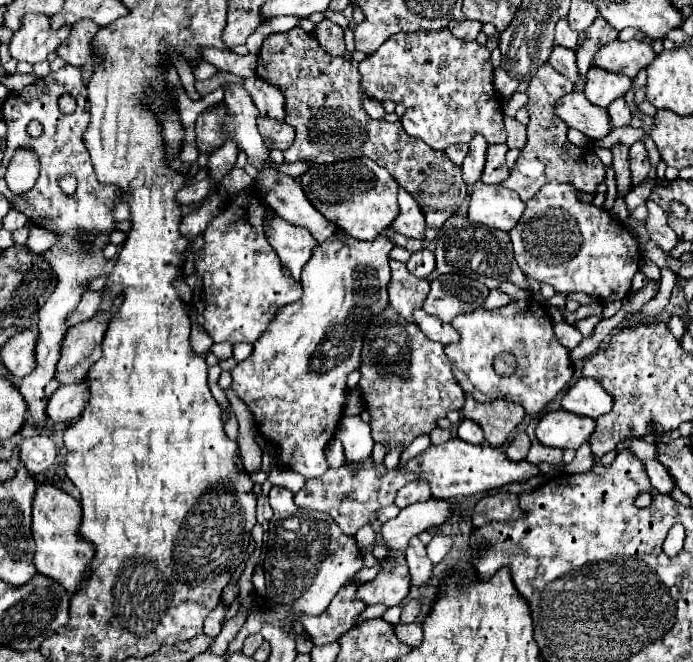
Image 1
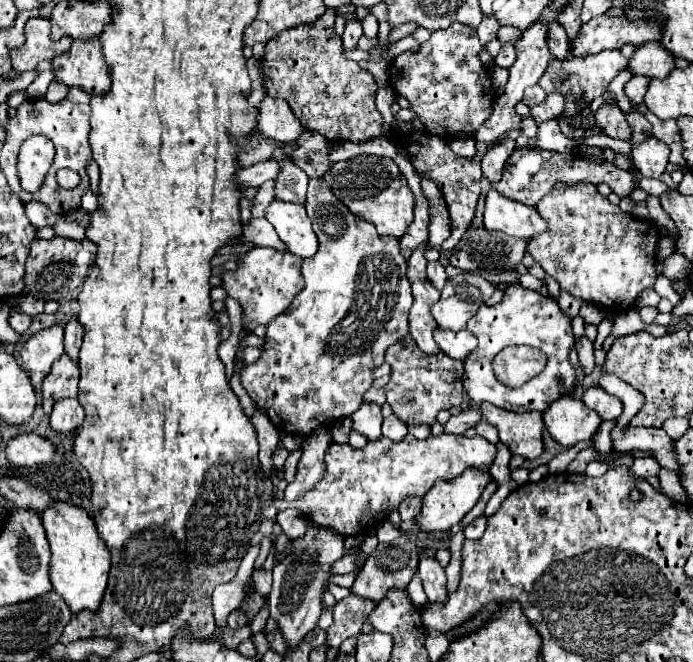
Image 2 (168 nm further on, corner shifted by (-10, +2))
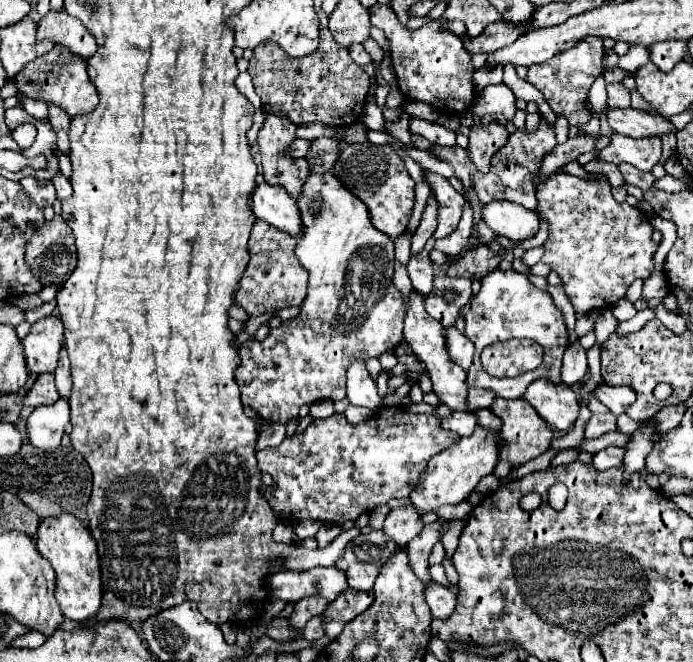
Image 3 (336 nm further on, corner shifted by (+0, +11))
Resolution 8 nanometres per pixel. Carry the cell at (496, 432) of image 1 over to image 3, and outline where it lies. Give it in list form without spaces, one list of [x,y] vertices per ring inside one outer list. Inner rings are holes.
[[[496,399],[490,409],[492,409],[492,413],[496,417],[502,419],[500,435],[504,439],[504,445],[502,445],[500,457],[510,461],[510,465],[514,465],[514,467],[524,465],[530,459],[542,455],[550,447],[550,443],[554,439],[554,433],[552,433],[552,429],[548,425],[544,425],[542,417],[532,409],[532,405],[528,405],[528,401],[524,401],[524,399],[512,399],[512,401]]]

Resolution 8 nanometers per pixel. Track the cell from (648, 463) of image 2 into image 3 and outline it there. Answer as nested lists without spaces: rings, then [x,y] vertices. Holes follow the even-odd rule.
[[[606,447],[606,449],[598,451],[598,453],[592,457],[592,465],[594,465],[598,471],[606,471],[606,469],[610,469],[610,467],[622,465],[622,459],[624,459],[624,449],[622,449],[622,447]]]

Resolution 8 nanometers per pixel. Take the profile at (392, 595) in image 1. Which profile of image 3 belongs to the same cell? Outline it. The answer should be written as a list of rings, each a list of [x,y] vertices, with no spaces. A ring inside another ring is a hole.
[[[370,531],[358,535],[356,541],[346,545],[344,555],[336,561],[336,567],[346,571],[348,583],[356,591],[370,591],[380,567],[396,553],[398,545],[382,531]]]

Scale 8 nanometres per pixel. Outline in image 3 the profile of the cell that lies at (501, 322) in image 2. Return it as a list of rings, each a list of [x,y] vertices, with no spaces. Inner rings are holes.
[[[494,269],[482,279],[482,287],[478,295],[470,301],[470,311],[466,313],[466,331],[464,335],[474,343],[474,363],[468,369],[468,385],[470,387],[484,387],[492,389],[502,399],[518,399],[524,395],[526,387],[536,379],[548,379],[552,383],[560,383],[560,367],[562,367],[562,355],[568,347],[568,329],[562,317],[562,311],[554,305],[554,299],[548,291],[538,289],[528,281],[524,273],[518,273],[514,269],[502,271]],[[516,337],[526,337],[544,347],[544,361],[538,369],[522,373],[518,381],[512,379],[496,379],[488,373],[484,373],[480,363],[480,353],[484,347],[496,343],[496,341],[508,341]]]

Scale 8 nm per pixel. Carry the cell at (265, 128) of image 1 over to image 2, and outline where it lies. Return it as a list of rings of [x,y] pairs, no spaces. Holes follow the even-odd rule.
[[[304,130],[300,138],[296,138],[294,142],[288,142],[288,146],[292,146],[290,160],[298,168],[302,168],[310,178],[324,176],[322,172],[330,168],[328,150],[332,148],[332,144],[328,144],[320,134]]]

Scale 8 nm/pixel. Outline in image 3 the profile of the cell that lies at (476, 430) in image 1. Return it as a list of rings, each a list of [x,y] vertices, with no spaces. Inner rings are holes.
[[[456,411],[456,413],[452,413],[452,417],[446,417],[440,425],[444,425],[444,429],[454,431],[454,433],[458,433],[458,435],[472,435],[476,423],[478,423],[478,421],[476,421],[476,417],[474,417],[472,413]]]

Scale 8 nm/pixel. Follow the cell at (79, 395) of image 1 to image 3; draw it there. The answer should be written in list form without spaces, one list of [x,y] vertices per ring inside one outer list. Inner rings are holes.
[[[58,399],[54,405],[44,405],[32,411],[26,419],[28,443],[42,451],[52,451],[60,445],[66,425],[70,423],[70,405]]]

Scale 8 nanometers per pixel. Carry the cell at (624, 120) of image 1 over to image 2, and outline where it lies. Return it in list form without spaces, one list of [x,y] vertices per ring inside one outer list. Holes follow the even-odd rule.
[[[632,76],[632,80],[624,86],[624,92],[626,92],[628,100],[634,102],[634,104],[642,104],[642,102],[644,102],[644,94],[646,94],[648,82],[650,82],[650,78],[644,78],[644,76]]]

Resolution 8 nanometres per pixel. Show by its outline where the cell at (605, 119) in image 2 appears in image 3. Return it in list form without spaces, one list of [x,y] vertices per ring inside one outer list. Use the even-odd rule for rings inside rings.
[[[610,109],[608,125],[622,135],[640,139],[640,137],[662,137],[666,133],[676,133],[676,127],[660,115],[652,115],[648,111],[638,109]]]

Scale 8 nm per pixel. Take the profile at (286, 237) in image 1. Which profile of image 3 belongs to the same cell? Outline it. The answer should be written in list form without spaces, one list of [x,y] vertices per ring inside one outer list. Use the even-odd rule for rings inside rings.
[[[262,183],[252,195],[252,211],[258,219],[270,223],[276,229],[282,229],[290,235],[300,233],[300,213],[294,199],[280,185]]]

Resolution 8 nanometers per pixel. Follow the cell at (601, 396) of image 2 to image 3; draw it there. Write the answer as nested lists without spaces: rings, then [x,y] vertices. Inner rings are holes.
[[[602,383],[596,389],[596,397],[614,413],[614,415],[622,415],[626,411],[628,405],[632,405],[632,401],[636,401],[636,393],[632,387],[612,387],[608,383]]]

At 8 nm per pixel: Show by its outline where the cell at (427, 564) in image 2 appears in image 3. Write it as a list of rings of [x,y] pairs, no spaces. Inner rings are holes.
[[[438,583],[426,585],[426,601],[436,619],[448,619],[456,609],[456,595]]]

